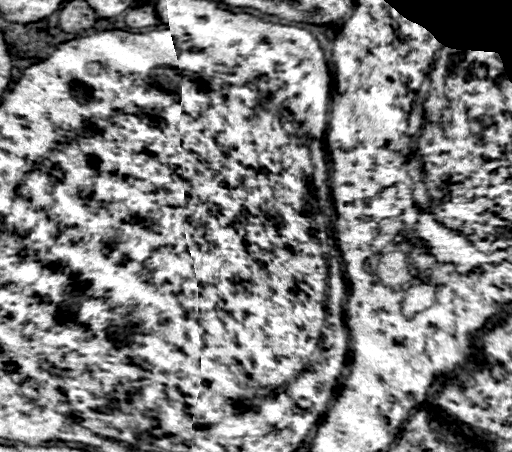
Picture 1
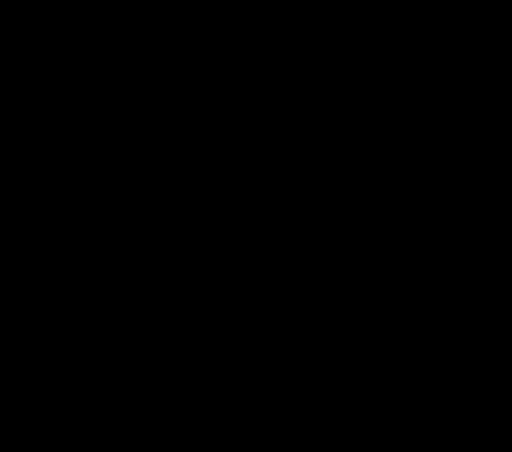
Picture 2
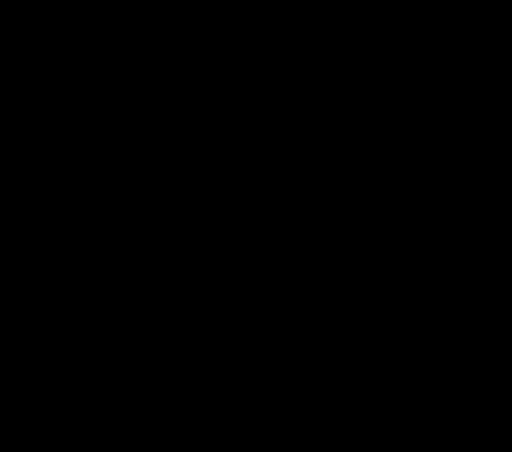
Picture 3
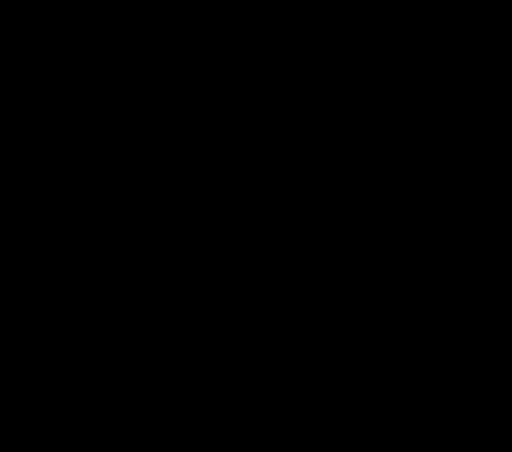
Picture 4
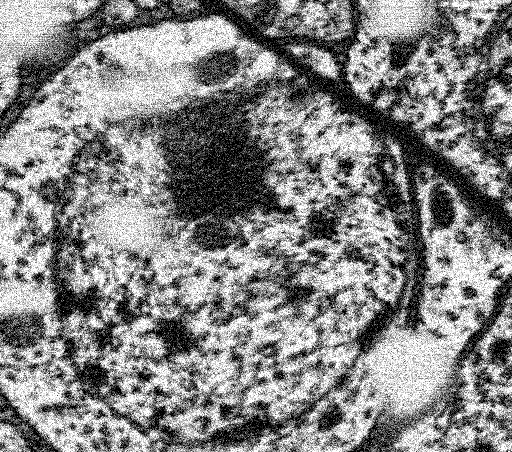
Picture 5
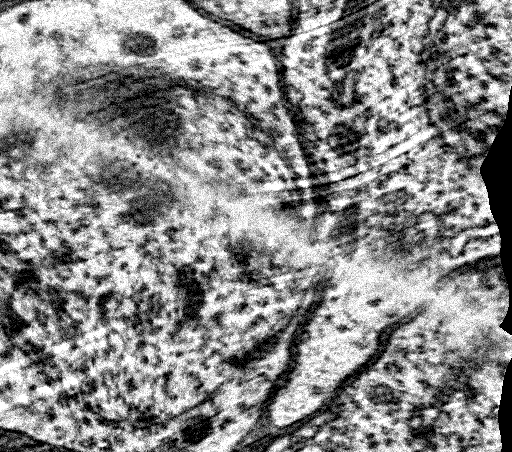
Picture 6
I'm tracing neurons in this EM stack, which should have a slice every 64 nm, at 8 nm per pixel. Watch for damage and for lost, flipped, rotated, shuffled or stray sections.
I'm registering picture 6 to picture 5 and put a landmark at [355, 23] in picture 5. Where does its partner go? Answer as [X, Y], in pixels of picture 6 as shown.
[295, 21]

